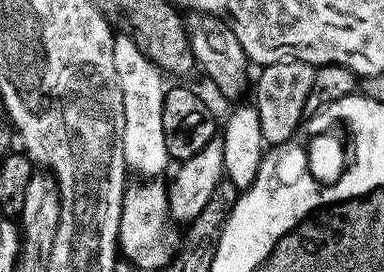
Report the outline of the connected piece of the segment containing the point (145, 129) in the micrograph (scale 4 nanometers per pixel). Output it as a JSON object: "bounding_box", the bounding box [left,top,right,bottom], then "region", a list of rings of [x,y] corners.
{"bounding_box":[113,36,169,179],"region":[[[116,36],[113,43],[113,67],[117,67],[117,83],[121,83],[121,99],[125,103],[123,116],[123,154],[132,174],[144,173],[144,178],[155,179],[169,165],[163,130],[164,74],[147,57],[134,36]]]}

